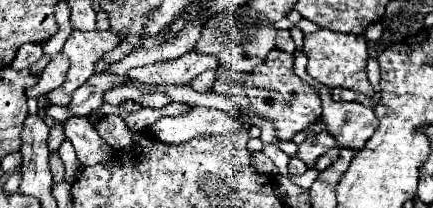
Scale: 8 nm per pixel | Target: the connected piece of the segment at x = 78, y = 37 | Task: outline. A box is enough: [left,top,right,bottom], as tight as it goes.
[47,31,119,107]

